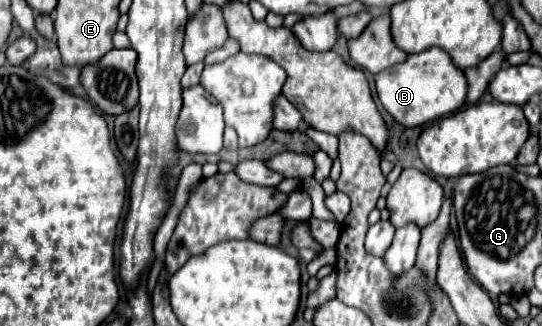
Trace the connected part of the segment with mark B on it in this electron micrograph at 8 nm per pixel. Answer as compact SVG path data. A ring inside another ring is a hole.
M426 49L418 55L408 55L408 59L396 67L380 71L376 77L378 99L384 109L402 125L416 127L428 121L446 117L464 107L464 97L468 91L468 81L464 81L464 71L452 65L448 53L440 49Z

